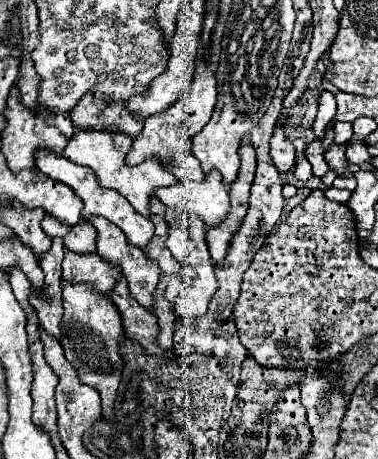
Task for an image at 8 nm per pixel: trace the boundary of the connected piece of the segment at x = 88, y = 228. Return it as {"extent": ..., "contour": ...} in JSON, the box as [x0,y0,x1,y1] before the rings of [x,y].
{"extent":[63,220,95,254],"contour":[[[79,220],[75,226],[67,226],[67,234],[63,236],[63,242],[69,250],[75,250],[79,254],[95,252],[95,228],[87,220]]]}

